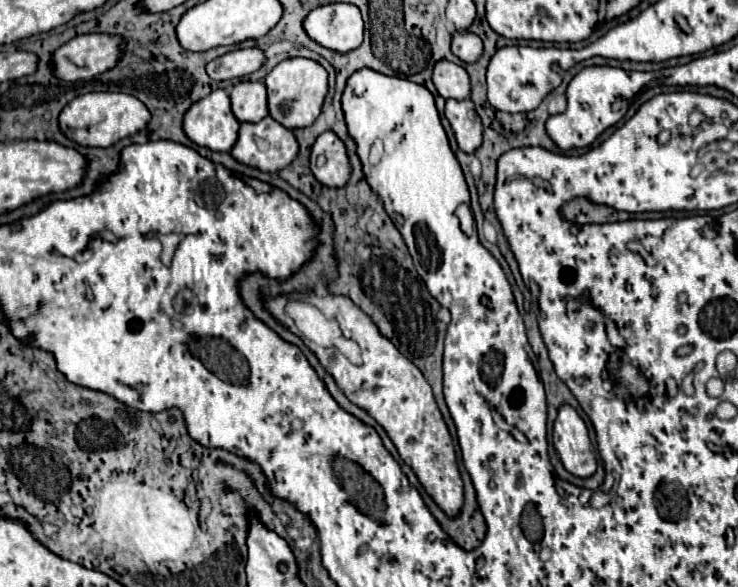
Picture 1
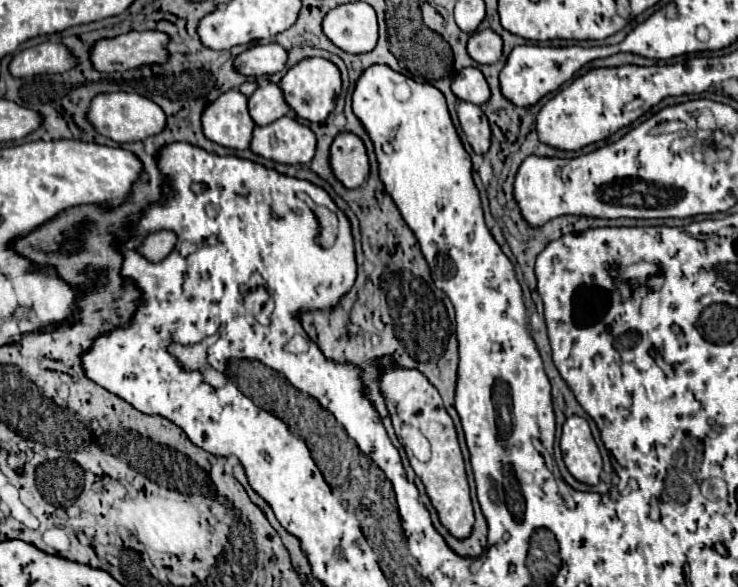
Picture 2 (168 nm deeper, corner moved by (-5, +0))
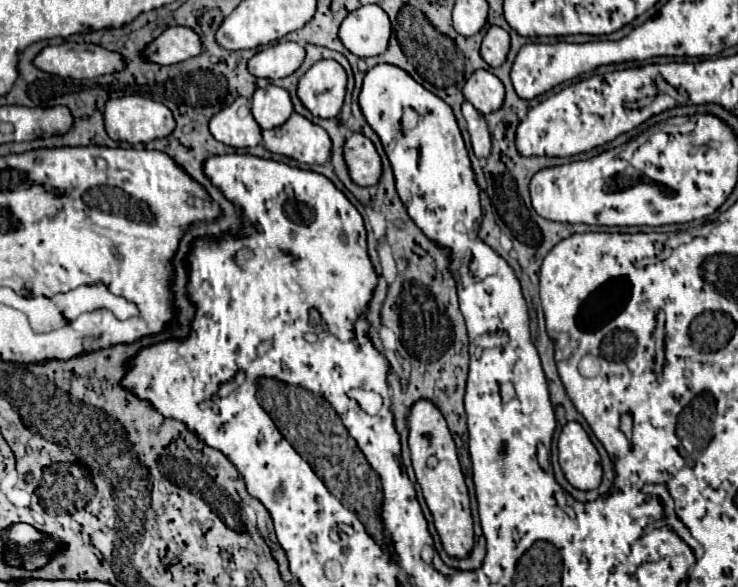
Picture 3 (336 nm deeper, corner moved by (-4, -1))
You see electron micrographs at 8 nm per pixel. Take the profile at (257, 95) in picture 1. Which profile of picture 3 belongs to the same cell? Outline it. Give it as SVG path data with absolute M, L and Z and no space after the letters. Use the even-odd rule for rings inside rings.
M267 85L253 95L253 117L261 129L275 129L283 125L293 113L293 103L283 87Z

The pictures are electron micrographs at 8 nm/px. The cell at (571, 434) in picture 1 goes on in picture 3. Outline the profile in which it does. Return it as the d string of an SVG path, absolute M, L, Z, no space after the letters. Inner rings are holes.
M571 421L561 429L559 465L575 489L591 491L601 483L599 453L577 421Z

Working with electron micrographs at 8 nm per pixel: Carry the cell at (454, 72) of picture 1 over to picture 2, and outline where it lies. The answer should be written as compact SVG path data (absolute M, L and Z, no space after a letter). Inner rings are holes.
M462 68L454 80L452 80L452 92L458 100L472 102L472 104L484 104L486 98L490 98L490 88L478 68Z

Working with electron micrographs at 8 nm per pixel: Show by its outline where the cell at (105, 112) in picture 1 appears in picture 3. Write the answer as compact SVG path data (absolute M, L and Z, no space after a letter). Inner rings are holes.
M129 95L129 97L121 97L121 99L109 99L107 105L105 105L105 111L103 111L103 117L105 117L107 135L113 141L127 141L131 145L149 143L153 139L167 137L175 129L173 113L163 103L157 103L153 99L145 99L145 97L139 97L139 95Z

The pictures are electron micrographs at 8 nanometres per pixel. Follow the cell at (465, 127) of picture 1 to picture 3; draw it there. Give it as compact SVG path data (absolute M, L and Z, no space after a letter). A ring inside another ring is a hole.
M463 103L463 117L467 121L467 129L471 135L471 143L473 143L473 151L479 159L487 157L491 151L491 139L489 139L489 129L487 123L483 119L483 115L469 103Z

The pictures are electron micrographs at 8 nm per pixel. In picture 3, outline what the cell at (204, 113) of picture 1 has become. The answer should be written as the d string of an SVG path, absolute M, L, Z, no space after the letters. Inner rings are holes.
M245 97L235 99L229 107L213 115L209 129L217 141L235 149L257 147L263 141L261 127L251 115L251 101Z

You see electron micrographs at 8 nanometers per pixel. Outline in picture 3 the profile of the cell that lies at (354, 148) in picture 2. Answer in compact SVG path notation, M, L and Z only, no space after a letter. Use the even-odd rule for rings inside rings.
M353 133L345 143L345 161L351 179L357 185L375 185L381 177L381 157L371 139L361 133Z

